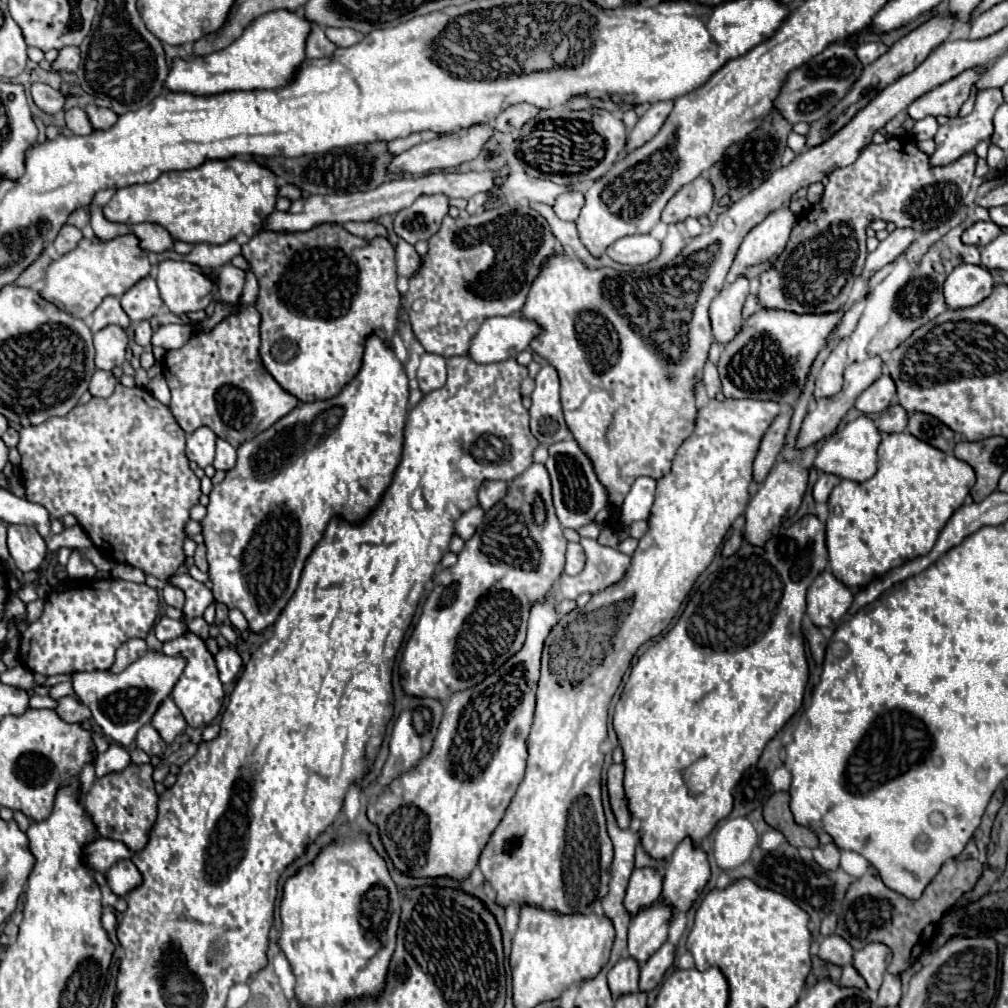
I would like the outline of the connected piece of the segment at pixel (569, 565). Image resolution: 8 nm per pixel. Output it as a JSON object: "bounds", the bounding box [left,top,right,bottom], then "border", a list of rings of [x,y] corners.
{"bounds":[564,543,586,575],"border":[[[568,543],[568,549],[566,549],[566,569],[564,569],[564,573],[568,573],[568,575],[580,573],[582,567],[584,567],[584,561],[586,561],[586,557],[584,557],[584,551],[582,551],[580,543]]]}

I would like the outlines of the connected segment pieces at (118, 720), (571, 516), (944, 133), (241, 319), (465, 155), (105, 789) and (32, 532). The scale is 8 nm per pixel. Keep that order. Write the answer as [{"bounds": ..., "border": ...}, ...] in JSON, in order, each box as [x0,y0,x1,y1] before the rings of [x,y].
[{"bounds":[72,651,182,747],"border":[[[148,651],[118,675],[108,671],[72,673],[72,685],[82,703],[92,711],[92,717],[102,727],[102,731],[118,745],[128,747],[134,741],[138,729],[150,723],[158,705],[172,693],[172,687],[182,675],[182,669],[182,657],[168,657],[162,651]]]},{"bounds":[544,439,606,529],"border":[[[566,439],[548,447],[548,461],[544,463],[552,479],[552,501],[562,527],[580,529],[594,521],[596,513],[606,507],[606,491],[594,475],[594,467],[588,457],[580,451],[574,439]]]},{"bounds":[930,89,1004,165],"border":[[[986,89],[986,91],[978,91],[976,95],[976,105],[974,111],[966,117],[952,117],[948,119],[946,125],[940,125],[934,141],[936,141],[936,153],[930,157],[932,165],[948,165],[952,161],[956,161],[960,155],[974,151],[974,147],[980,141],[986,141],[992,135],[992,117],[994,117],[994,109],[998,109],[998,105],[1004,103],[1004,95],[1002,89]]]},{"bounds":[164,307,298,447],"border":[[[254,307],[244,309],[242,313],[224,319],[212,333],[194,333],[182,349],[168,351],[164,357],[164,377],[168,381],[172,401],[170,411],[184,433],[194,433],[194,429],[210,427],[220,439],[230,441],[230,445],[238,447],[244,441],[250,441],[254,435],[272,427],[278,419],[290,413],[298,399],[284,391],[274,377],[264,369],[260,353],[260,313]]]},{"bounds":[390,125,494,173],"border":[[[472,125],[470,129],[460,129],[458,133],[462,133],[462,137],[454,137],[454,133],[448,135],[436,135],[400,155],[394,157],[394,161],[390,163],[390,171],[392,173],[428,173],[432,169],[454,169],[460,163],[472,161],[474,157],[478,157],[478,153],[484,149],[486,141],[490,141],[490,137],[494,135],[494,127],[490,125]]]},{"bounds":[84,765,158,853],"border":[[[128,765],[124,771],[108,773],[96,779],[84,801],[86,815],[92,819],[98,835],[122,841],[132,853],[146,847],[150,829],[156,821],[158,795],[154,791],[152,771],[152,765]]]},{"bounds":[8,525,46,571],"border":[[[8,525],[8,549],[20,571],[38,571],[46,557],[46,543],[34,527]]]}]

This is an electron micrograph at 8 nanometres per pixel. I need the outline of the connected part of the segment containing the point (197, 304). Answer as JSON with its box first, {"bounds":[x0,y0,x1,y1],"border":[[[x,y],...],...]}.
{"bounds":[156,261,218,315],"border":[[[162,261],[158,265],[156,283],[164,303],[176,315],[202,311],[218,295],[218,283],[214,277],[202,273],[194,263],[188,261]]]}

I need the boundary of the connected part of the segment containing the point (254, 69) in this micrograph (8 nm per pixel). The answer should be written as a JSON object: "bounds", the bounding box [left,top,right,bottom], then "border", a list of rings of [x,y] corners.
{"bounds":[166,11,310,95],"border":[[[272,11],[262,17],[258,17],[244,33],[240,39],[236,39],[232,45],[218,53],[210,53],[206,57],[194,57],[194,59],[176,59],[170,67],[170,75],[166,79],[166,87],[172,91],[186,91],[194,95],[214,95],[222,91],[252,91],[252,90],[274,90],[282,89],[290,82],[290,77],[294,77],[294,69],[302,65],[306,59],[306,37],[310,35],[310,21],[302,17],[298,11]]]}

